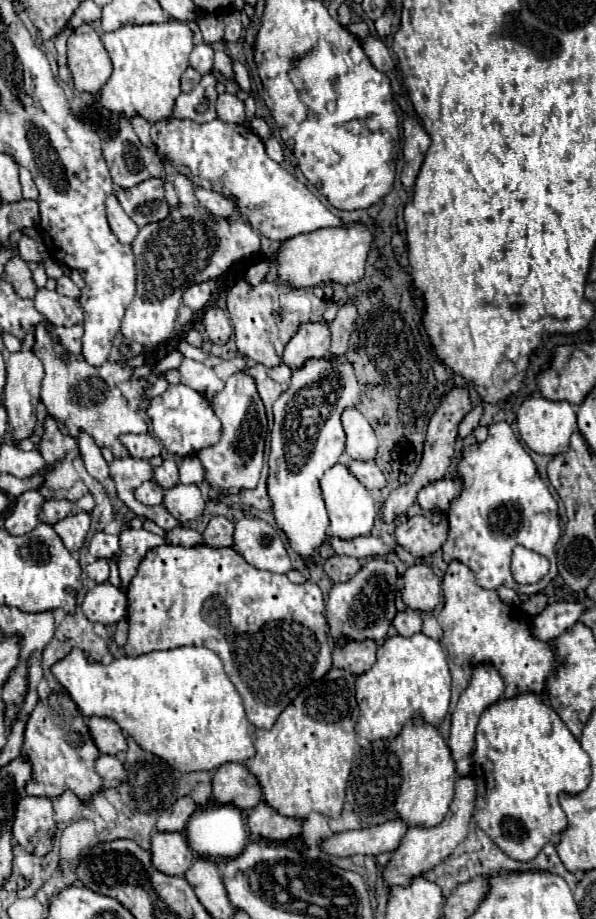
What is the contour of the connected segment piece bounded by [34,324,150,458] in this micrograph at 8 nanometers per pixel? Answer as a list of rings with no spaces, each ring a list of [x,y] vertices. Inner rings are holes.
[[[46,324],[36,326],[36,344],[34,352],[44,364],[44,380],[42,380],[42,402],[48,412],[58,418],[64,426],[62,430],[76,438],[78,430],[86,430],[96,444],[102,448],[110,448],[116,458],[128,458],[126,448],[120,444],[120,434],[142,434],[148,432],[146,426],[146,408],[148,400],[142,398],[144,390],[150,386],[146,380],[132,380],[132,368],[124,368],[122,362],[104,362],[102,366],[90,366],[82,356],[82,324],[64,328],[54,326],[52,330]],[[56,344],[62,344],[68,350],[66,358],[56,354]]]

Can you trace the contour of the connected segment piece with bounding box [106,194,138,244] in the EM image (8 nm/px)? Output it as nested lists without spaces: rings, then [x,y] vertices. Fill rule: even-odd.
[[[110,194],[106,198],[106,214],[108,214],[110,228],[118,236],[118,240],[122,244],[132,244],[132,240],[138,234],[138,226],[132,222],[132,218],[128,218],[128,214],[122,210],[122,206],[114,194]]]

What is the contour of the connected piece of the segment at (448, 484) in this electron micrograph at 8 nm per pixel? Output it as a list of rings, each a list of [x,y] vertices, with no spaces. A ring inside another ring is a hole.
[[[436,480],[418,492],[416,504],[424,512],[448,510],[450,500],[460,494],[460,486],[462,486],[460,480]]]

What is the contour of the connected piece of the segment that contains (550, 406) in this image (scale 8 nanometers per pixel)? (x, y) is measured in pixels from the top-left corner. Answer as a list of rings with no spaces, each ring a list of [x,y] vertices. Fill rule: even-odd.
[[[530,396],[522,402],[520,410],[516,412],[518,416],[518,430],[524,442],[538,454],[564,454],[568,450],[568,442],[572,432],[576,430],[576,412],[574,406],[566,400],[552,402],[542,396]]]

